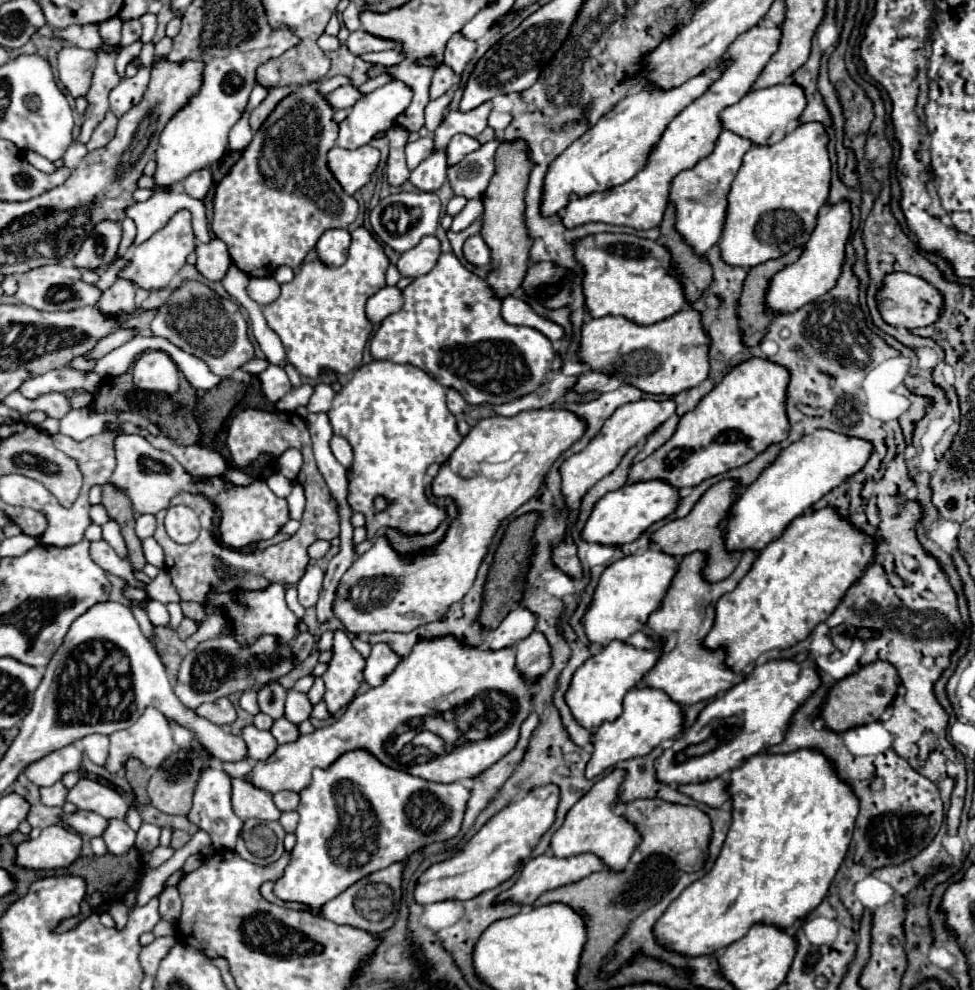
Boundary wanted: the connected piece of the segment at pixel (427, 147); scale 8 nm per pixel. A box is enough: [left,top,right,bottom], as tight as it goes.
[405,138,433,170]

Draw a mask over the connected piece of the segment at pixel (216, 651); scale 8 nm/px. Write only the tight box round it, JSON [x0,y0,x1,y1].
[175,632,299,710]

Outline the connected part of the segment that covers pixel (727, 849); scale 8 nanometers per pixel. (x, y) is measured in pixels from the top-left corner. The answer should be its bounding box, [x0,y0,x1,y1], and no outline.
[655,748,859,956]

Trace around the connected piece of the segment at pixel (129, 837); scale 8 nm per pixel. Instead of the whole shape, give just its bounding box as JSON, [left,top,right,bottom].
[103,820,135,854]

